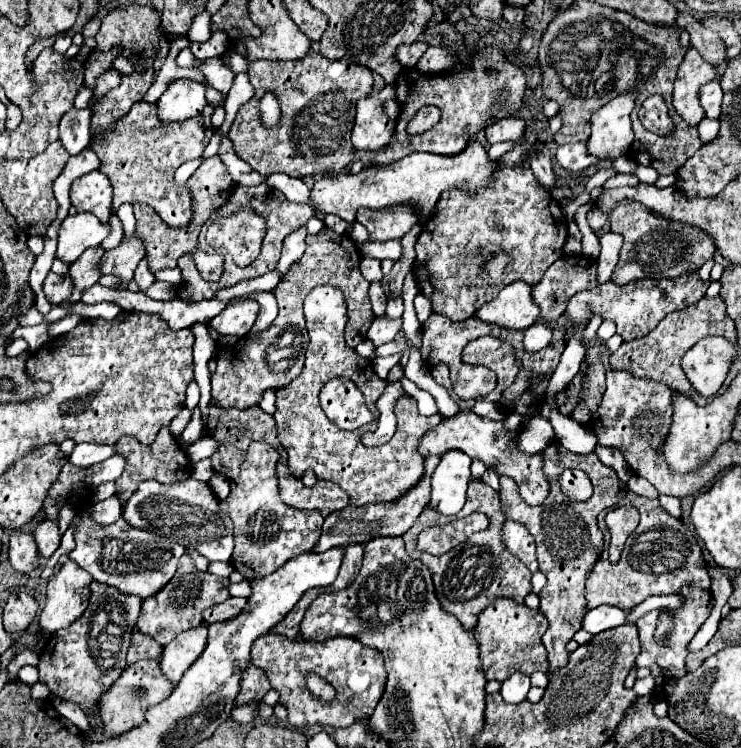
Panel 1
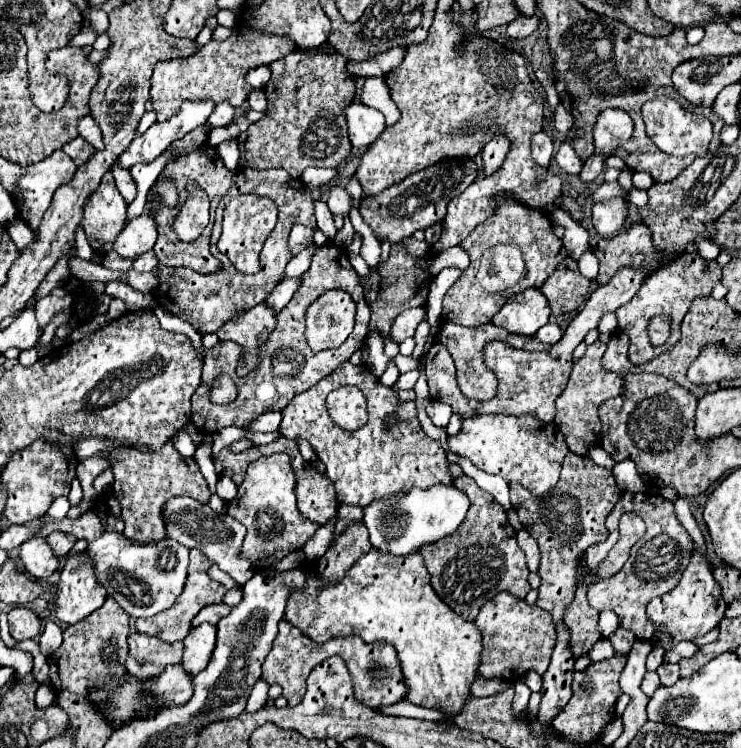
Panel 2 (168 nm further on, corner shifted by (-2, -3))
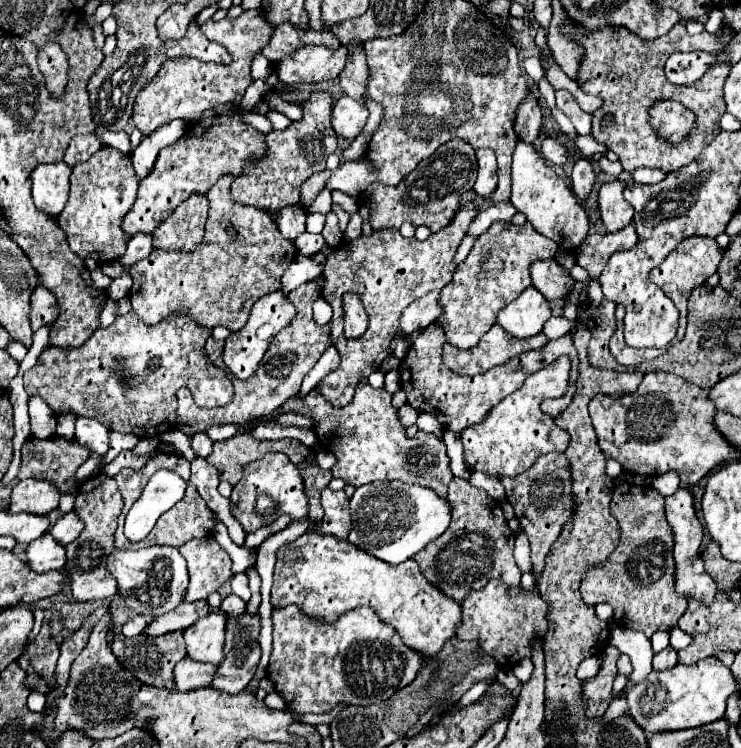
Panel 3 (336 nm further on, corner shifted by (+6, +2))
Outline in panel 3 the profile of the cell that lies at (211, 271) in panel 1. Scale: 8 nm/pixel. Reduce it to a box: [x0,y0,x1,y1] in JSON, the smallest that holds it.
[153,194,209,250]

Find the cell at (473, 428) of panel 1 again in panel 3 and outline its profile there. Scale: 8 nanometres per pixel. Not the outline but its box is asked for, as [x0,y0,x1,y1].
[461,356,569,476]

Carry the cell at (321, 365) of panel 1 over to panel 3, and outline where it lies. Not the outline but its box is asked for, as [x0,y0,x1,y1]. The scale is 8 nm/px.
[281,378,453,498]

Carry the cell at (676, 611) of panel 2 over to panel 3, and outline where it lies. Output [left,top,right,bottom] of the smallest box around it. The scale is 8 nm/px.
[665,490,717,604]

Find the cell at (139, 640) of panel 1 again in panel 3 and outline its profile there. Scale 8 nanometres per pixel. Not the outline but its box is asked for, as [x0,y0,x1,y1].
[111,632,187,688]

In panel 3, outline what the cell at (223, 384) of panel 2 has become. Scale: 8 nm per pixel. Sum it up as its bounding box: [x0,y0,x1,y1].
[23,312,233,438]

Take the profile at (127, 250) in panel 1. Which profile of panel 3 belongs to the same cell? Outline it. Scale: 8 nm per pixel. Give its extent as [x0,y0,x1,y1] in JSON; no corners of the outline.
[121,116,265,234]

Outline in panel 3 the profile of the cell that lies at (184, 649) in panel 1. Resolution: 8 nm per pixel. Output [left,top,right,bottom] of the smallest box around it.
[183,612,225,662]

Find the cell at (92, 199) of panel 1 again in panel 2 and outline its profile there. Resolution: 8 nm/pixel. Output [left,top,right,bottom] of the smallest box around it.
[81,173,127,255]

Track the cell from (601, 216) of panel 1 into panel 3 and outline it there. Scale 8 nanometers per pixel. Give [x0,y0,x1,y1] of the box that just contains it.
[599,180,633,232]

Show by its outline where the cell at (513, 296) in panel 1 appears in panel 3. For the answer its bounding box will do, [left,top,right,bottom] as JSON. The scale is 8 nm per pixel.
[497,286,549,338]

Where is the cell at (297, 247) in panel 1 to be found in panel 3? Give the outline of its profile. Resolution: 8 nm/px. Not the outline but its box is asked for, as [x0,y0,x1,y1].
[273,208,305,242]

